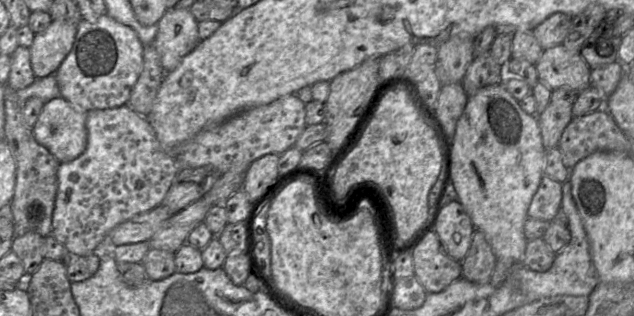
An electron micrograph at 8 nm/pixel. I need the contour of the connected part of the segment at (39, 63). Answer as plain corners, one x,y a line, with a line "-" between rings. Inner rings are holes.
53,20
42,32
35,34
30,50
30,63
36,78
54,74
69,54
77,26

